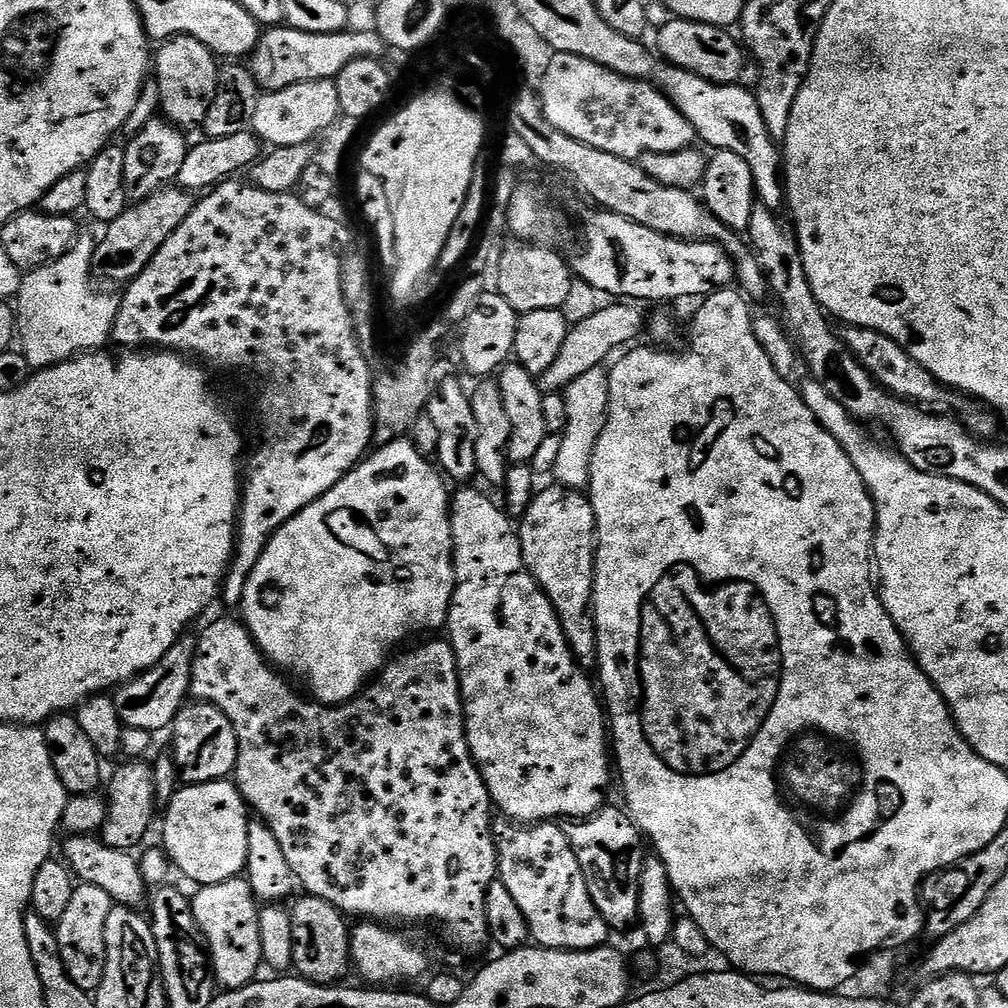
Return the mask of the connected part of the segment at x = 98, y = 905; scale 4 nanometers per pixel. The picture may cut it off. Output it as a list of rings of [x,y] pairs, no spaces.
[[[77,883],[74,898],[66,906],[66,914],[55,925],[58,938],[58,950],[62,950],[62,966],[66,966],[66,974],[82,990],[90,994],[100,987],[106,970],[106,934],[110,931],[106,926],[106,918],[110,918],[110,910],[114,902],[106,890],[98,890],[98,886]]]

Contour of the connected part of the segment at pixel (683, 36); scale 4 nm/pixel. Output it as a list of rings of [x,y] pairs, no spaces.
[[[668,18],[660,28],[658,52],[668,63],[682,70],[690,70],[690,74],[698,74],[698,78],[706,78],[715,84],[734,84],[744,72],[746,52],[741,41],[737,37],[736,41],[732,34],[729,29],[706,22]]]

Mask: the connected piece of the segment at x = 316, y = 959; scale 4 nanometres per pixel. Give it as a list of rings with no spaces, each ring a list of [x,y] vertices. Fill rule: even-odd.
[[[307,894],[301,895],[291,905],[290,911],[294,926],[292,963],[295,971],[301,977],[316,984],[335,985],[337,982],[343,981],[345,979],[343,978],[344,971],[350,968],[352,955],[350,924],[344,913],[339,912],[334,906],[330,906],[330,902]]]

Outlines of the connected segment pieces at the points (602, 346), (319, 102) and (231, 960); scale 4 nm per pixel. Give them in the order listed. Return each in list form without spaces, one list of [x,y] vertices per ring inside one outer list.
[[[608,302],[605,308],[590,313],[585,320],[580,320],[577,324],[575,321],[568,329],[568,337],[561,353],[558,358],[554,358],[554,366],[544,372],[543,391],[548,394],[563,393],[575,380],[582,378],[582,374],[601,367],[605,363],[604,359],[615,348],[627,349],[633,343],[631,340],[646,328],[646,316],[644,320],[644,312],[640,308],[643,307],[632,302]]]
[[[332,80],[308,81],[277,92],[265,91],[258,102],[258,110],[254,110],[251,129],[272,148],[311,145],[312,139],[322,135],[328,127],[332,128],[341,115],[335,83]]]
[[[237,878],[227,880],[221,884],[205,884],[197,892],[200,893],[191,897],[192,913],[202,930],[205,942],[208,944],[208,954],[212,962],[212,974],[217,985],[224,990],[246,987],[257,979],[258,974],[256,974],[256,971],[262,968],[264,958],[260,927],[258,926],[260,908],[258,907],[256,895],[252,893],[252,887],[249,886],[247,879]]]

